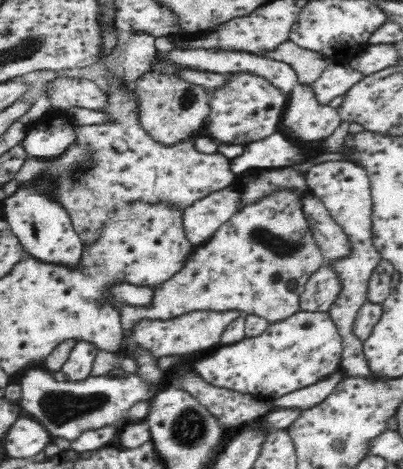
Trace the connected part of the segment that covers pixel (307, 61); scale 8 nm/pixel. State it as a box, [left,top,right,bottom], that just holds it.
[261,39,330,85]

